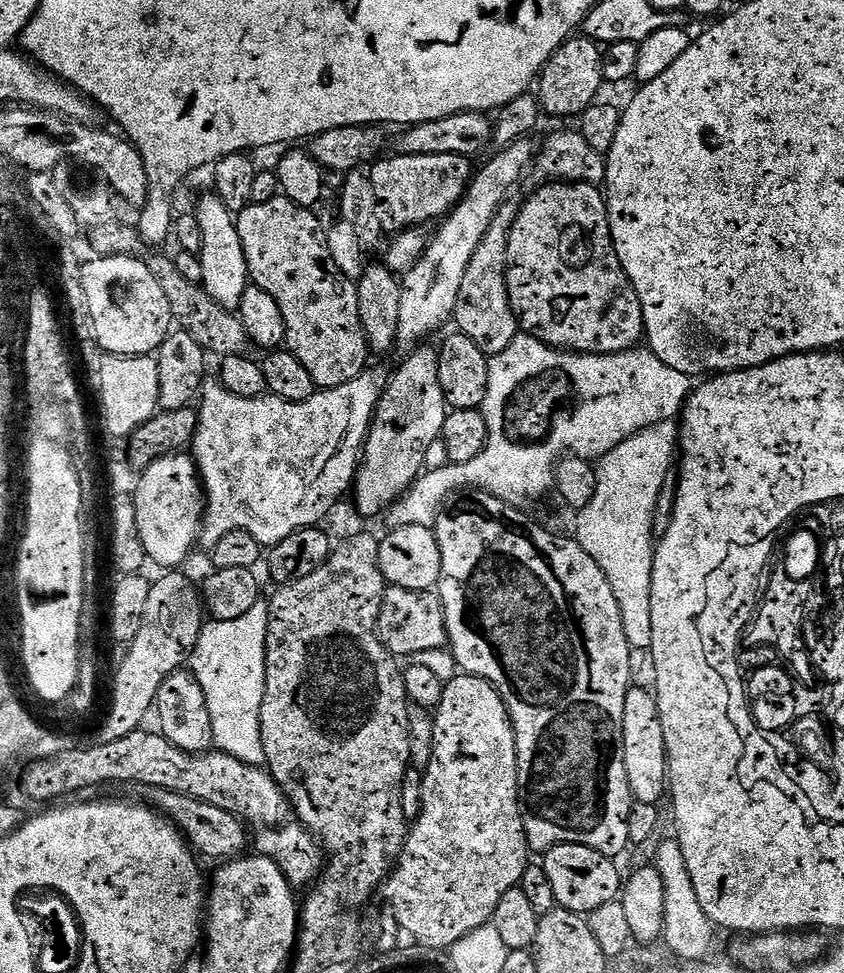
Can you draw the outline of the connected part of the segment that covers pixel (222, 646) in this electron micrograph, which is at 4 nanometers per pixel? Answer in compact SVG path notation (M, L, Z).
M259 602L234 621L213 619L205 623L190 661L190 671L206 694L213 745L247 764L263 765L266 761L260 715L266 690L267 637L268 604Z

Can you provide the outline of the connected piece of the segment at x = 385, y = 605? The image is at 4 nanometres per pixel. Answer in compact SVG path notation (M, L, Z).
M391 585L384 592L379 618L376 623L380 641L397 658L444 648L447 645L447 630L440 595L432 590L412 591Z

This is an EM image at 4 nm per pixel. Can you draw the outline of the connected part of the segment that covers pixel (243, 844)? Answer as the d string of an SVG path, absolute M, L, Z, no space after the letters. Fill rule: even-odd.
M144 788L142 794L143 803L149 808L155 808L161 816L168 817L169 821L183 832L185 839L201 857L209 856L210 859L216 860L215 862L225 862L242 857L249 851L249 829L245 821L230 814L230 810L222 810L222 806L210 806L210 802L183 796L182 793L174 792L170 788Z

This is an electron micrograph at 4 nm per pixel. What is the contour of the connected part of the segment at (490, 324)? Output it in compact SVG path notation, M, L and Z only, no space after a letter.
M505 202L494 214L490 228L479 243L466 269L458 291L454 324L461 333L473 339L488 358L502 354L518 334L518 321L510 306L508 283L504 277L508 257L508 234L516 221L517 205Z

